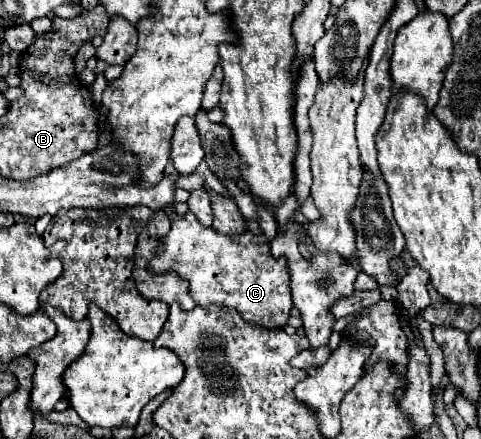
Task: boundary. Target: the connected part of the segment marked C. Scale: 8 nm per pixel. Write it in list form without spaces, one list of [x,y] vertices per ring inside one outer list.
[[[172,215],[172,229],[164,239],[164,253],[150,261],[154,275],[176,271],[190,283],[190,295],[198,305],[224,305],[240,311],[246,323],[268,329],[284,329],[290,319],[290,271],[284,259],[274,259],[264,235],[222,235],[202,227],[194,215]]]

